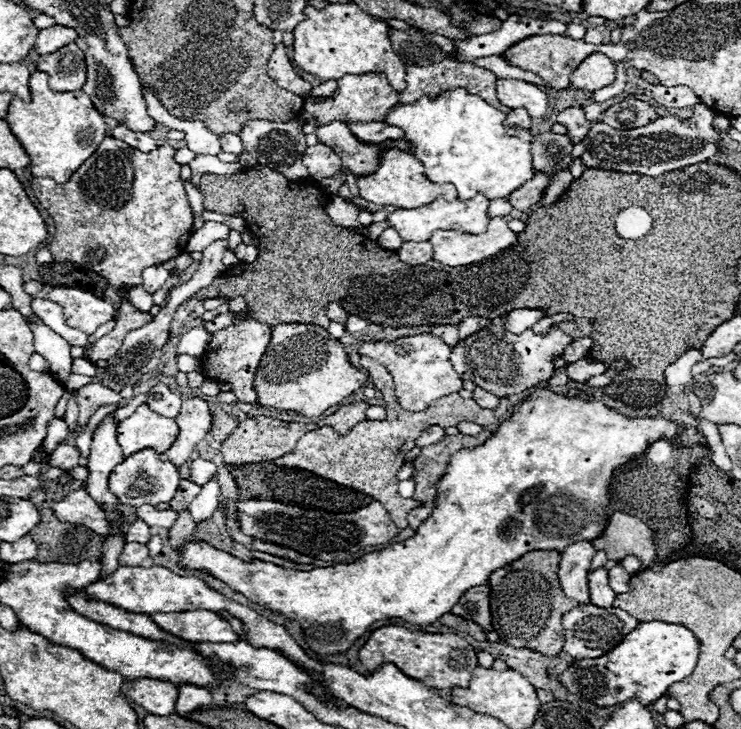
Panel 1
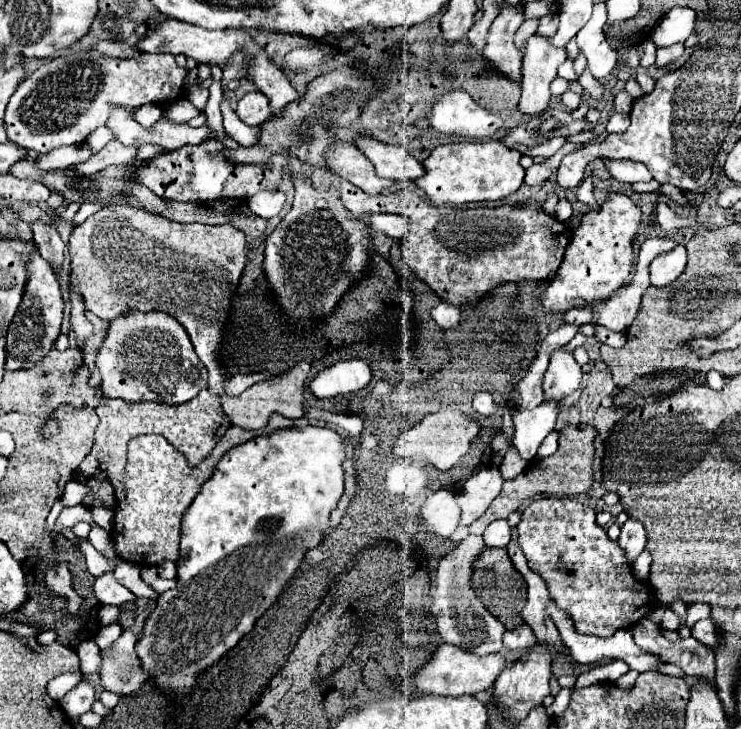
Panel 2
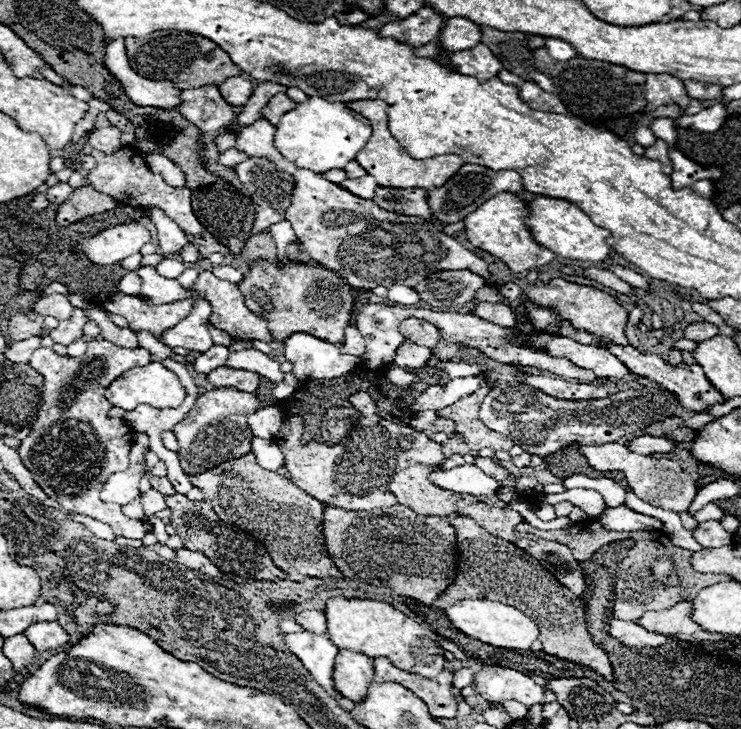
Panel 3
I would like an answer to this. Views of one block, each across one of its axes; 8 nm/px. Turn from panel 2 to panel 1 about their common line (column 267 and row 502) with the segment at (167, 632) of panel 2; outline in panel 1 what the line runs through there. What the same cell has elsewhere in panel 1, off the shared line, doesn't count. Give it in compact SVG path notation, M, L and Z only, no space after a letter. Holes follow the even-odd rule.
M536 390L530 398L526 398L524 402L520 402L512 414L510 420L502 422L500 428L492 434L490 440L486 440L482 446L478 448L466 448L466 450L458 450L452 458L450 464L446 468L446 474L442 476L442 480L438 482L438 494L436 494L436 504L434 504L434 512L432 516L422 522L422 526L416 530L414 538L406 540L404 544L392 544L384 550L378 552L370 552L364 554L362 558L358 558L352 564L338 564L338 566L328 566L328 568L314 568L310 572L300 572L300 570L292 570L292 568L282 568L276 566L272 562L242 562L240 558L230 556L228 552L216 550L210 544L204 542L188 542L182 546L180 550L180 564L188 566L188 568L196 568L196 570L204 570L206 574L216 576L218 580L226 582L230 588L234 588L236 592L242 592L250 602L256 602L268 610L280 612L282 616L286 616L288 620L298 620L302 624L302 630L306 634L306 642L312 650L316 650L318 654L336 654L336 652L346 652L352 642L362 636L366 632L366 628L376 622L376 620L386 620L386 618L402 618L410 624L418 624L418 626L428 626L432 622L436 622L440 616L444 616L446 612L452 610L452 606L458 602L458 598L462 596L462 592L466 592L466 588L474 588L474 584L488 584L488 576L490 572L502 568L504 564L510 564L512 560L524 556L526 552L532 550L558 550L562 552L566 546L574 544L574 542L582 542L582 540L594 540L596 536L602 534L602 530L606 528L606 506L610 504L610 482L612 482L612 474L616 468L640 458L642 454L646 454L646 450L650 448L650 444L654 444L656 440L668 440L676 446L682 448L692 448L700 444L700 434L696 428L686 428L686 430L678 430L678 426L666 418L628 418L612 408L608 408L606 404L602 404L600 400L584 400L578 396L566 398L562 394L554 394L550 390Z

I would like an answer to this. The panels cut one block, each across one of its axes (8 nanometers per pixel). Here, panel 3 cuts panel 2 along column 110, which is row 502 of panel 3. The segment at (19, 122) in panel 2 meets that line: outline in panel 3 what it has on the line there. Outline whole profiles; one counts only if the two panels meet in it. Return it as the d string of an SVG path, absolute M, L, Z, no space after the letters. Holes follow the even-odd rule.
M88 340L86 344L88 344L88 348L80 358L58 356L52 348L34 350L28 364L44 376L42 406L38 410L36 422L30 426L30 434L24 440L20 440L18 454L22 458L22 464L30 470L30 474L40 484L40 488L48 494L48 498L56 500L64 510L92 516L92 518L108 524L116 536L142 540L146 536L142 520L126 518L120 508L106 508L106 502L102 502L98 494L100 494L100 488L102 488L104 478L108 474L128 470L130 446L132 446L132 430L126 426L126 422L122 418L108 418L106 416L106 412L112 408L112 404L106 400L104 392L112 384L112 380L116 380L122 372L148 364L152 354L142 346L120 348L108 340Z

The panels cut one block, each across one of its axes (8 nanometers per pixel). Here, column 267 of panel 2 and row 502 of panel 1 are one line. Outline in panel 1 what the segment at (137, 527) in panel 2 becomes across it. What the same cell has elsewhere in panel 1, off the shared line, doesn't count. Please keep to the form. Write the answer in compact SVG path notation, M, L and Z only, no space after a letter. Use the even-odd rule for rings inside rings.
M482 430L478 436L456 434L456 436L446 436L438 444L430 444L430 446L422 448L420 456L412 464L414 464L414 480L416 480L414 496L422 496L424 506L414 508L408 514L410 528L416 530L426 518L430 518L434 500L436 500L436 486L440 482L440 476L444 476L452 454L462 448L476 448L476 446L484 444L490 436L492 436L492 432L488 432L488 430Z

